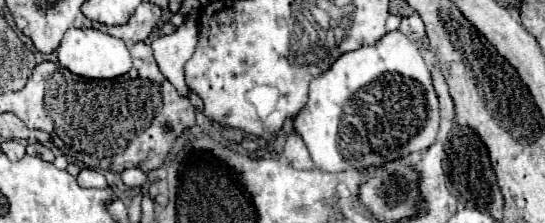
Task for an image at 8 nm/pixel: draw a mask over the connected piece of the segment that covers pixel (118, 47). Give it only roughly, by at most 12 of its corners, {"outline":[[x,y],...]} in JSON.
{"outline":[[68,30],[58,62],[84,78],[116,78],[132,68],[120,38]]}

